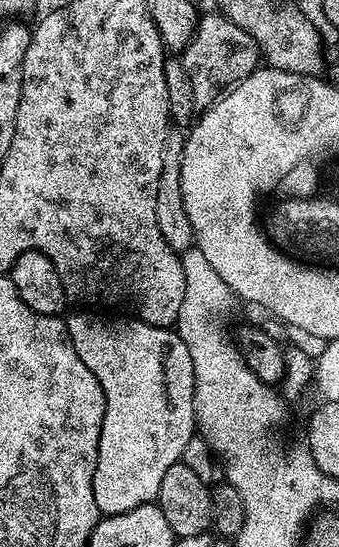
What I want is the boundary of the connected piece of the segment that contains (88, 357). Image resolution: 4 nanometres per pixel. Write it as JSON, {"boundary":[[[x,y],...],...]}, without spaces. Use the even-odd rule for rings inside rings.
{"boundary":[[[97,313],[85,314],[89,315],[68,316],[65,331],[75,353],[79,353],[79,361],[95,373],[105,398],[93,478],[95,505],[102,516],[122,515],[156,500],[163,473],[181,462],[181,454],[195,436],[191,353],[176,330],[168,327],[156,327],[136,317],[100,319]]]}

